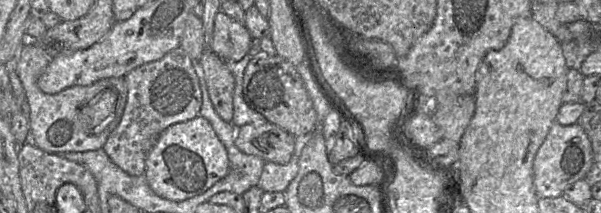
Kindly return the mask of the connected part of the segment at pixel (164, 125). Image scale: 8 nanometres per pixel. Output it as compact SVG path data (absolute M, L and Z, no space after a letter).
M180 46L157 61L133 69L124 78L128 91L125 109L120 123L111 132L102 148L109 158L128 174L145 176L146 160L163 131L173 124L191 120L200 114L202 92L193 60Z

